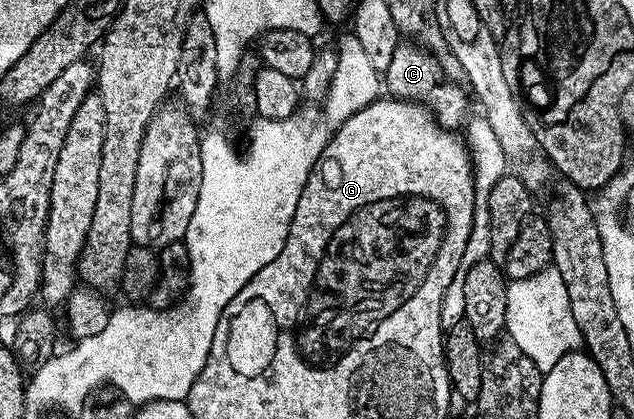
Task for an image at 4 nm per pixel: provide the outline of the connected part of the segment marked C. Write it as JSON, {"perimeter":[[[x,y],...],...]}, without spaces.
{"perimeter":[[[410,40],[400,41],[393,52],[393,60],[389,60],[389,68],[385,72],[386,93],[403,102],[417,102],[426,106],[443,129],[455,132],[464,125],[469,116],[467,111],[469,94],[457,83],[450,82],[447,78],[439,79],[439,70],[441,71],[440,59],[431,51],[424,50],[422,46]]]}

